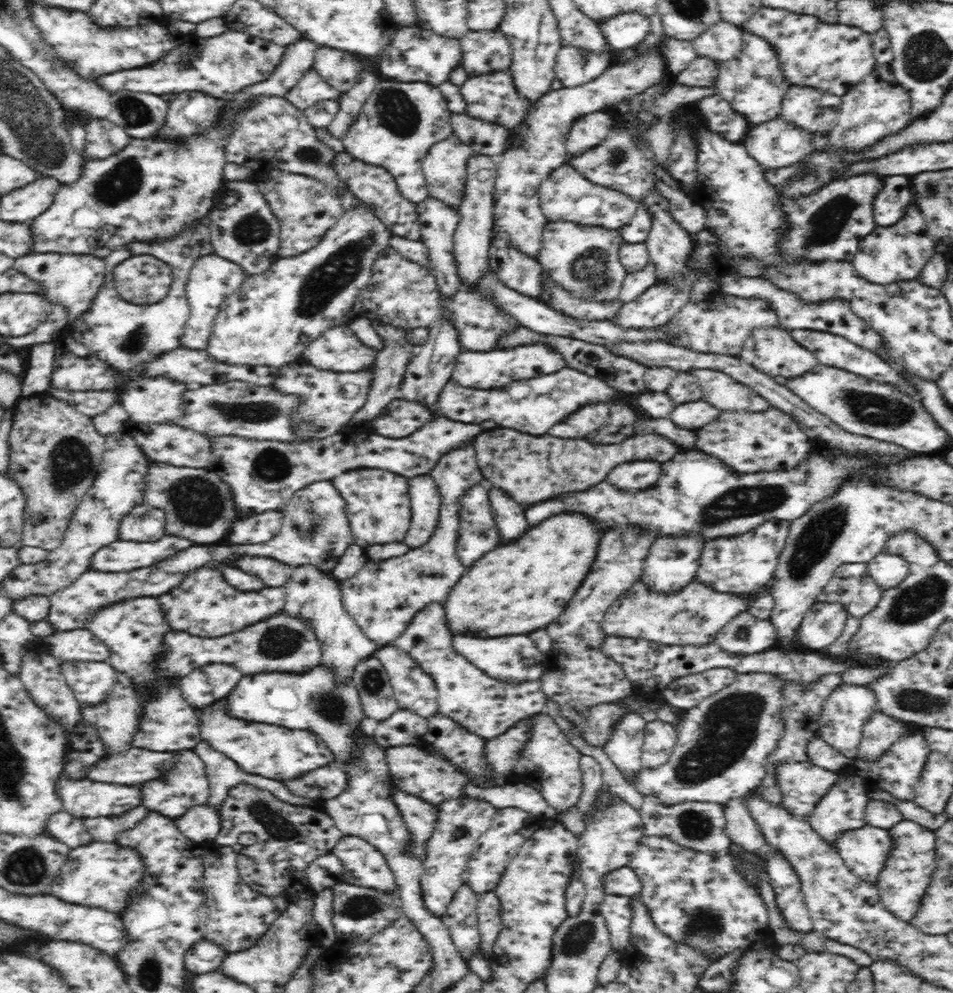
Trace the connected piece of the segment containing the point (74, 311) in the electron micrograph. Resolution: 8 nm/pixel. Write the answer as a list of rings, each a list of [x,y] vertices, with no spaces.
[[[28,254],[14,260],[14,268],[44,287],[44,298],[54,307],[64,306],[68,312],[68,325],[84,312],[90,310],[99,288],[105,283],[106,264],[102,258],[74,254]]]

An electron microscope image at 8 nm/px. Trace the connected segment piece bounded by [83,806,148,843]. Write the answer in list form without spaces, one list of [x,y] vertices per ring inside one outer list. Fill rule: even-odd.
[[[138,806],[138,808],[130,810],[128,814],[124,812],[124,816],[120,816],[120,818],[104,818],[104,816],[83,818],[83,823],[94,841],[114,843],[117,842],[117,838],[123,830],[138,824],[138,820],[142,820],[147,815],[146,812],[148,809],[145,806]]]

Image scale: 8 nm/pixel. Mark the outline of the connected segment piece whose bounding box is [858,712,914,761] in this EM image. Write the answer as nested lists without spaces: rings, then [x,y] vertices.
[[[880,712],[874,713],[864,724],[858,758],[868,761],[878,759],[894,742],[912,734],[908,724]]]

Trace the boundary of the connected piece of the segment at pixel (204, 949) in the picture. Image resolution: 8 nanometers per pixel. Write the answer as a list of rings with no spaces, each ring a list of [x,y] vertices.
[[[206,938],[196,942],[190,947],[184,956],[184,965],[190,972],[206,974],[214,972],[222,966],[222,960],[226,958],[227,951],[220,945],[214,944]]]

